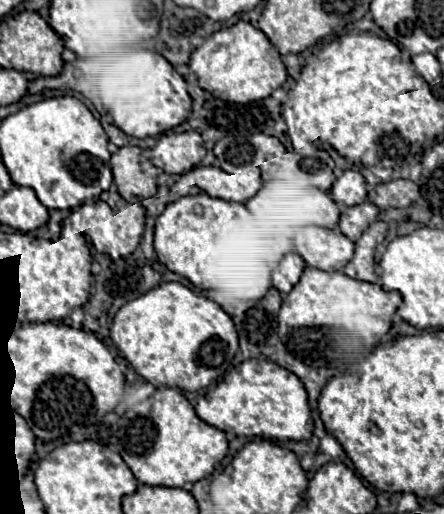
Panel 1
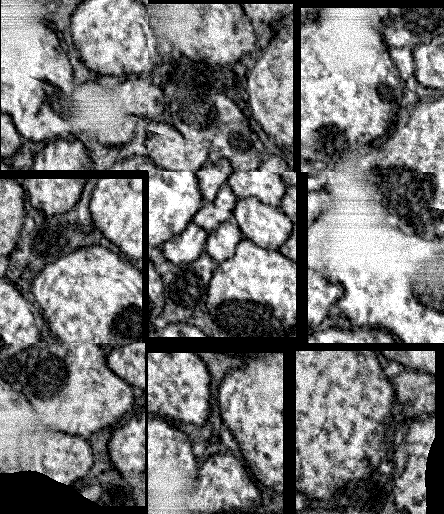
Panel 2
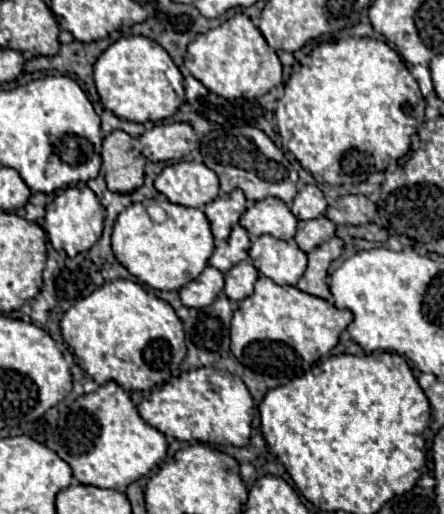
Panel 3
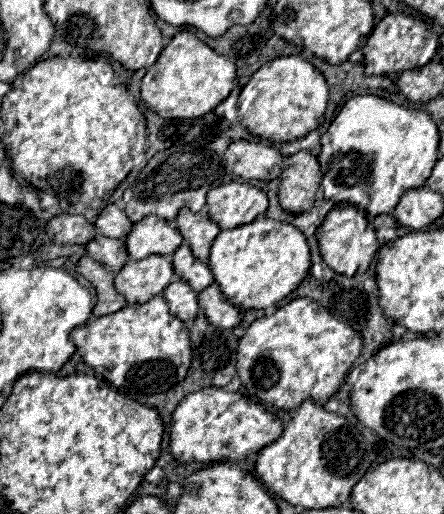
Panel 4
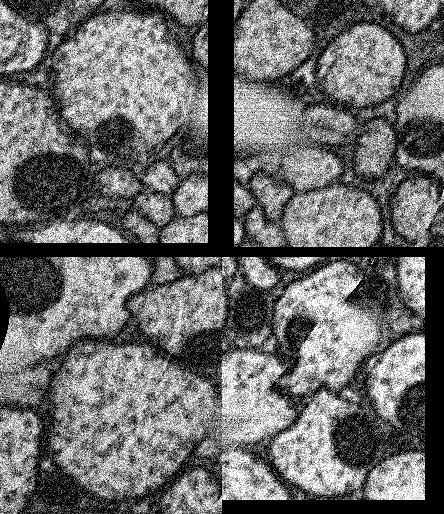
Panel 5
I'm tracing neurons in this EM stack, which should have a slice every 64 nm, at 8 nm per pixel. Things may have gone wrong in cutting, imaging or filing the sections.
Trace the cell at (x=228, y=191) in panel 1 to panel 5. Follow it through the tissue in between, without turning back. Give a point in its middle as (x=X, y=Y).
(x=311, y=169)

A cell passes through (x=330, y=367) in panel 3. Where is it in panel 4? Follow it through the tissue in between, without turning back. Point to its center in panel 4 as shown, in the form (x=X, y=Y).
(x=70, y=452)

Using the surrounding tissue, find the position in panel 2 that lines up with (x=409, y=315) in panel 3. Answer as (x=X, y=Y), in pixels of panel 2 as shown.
(x=399, y=294)

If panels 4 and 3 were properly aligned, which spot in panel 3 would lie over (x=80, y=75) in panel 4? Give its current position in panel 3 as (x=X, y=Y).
(x=342, y=56)

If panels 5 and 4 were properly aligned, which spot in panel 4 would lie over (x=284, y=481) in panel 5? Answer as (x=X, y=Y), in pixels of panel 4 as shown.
(x=273, y=495)

